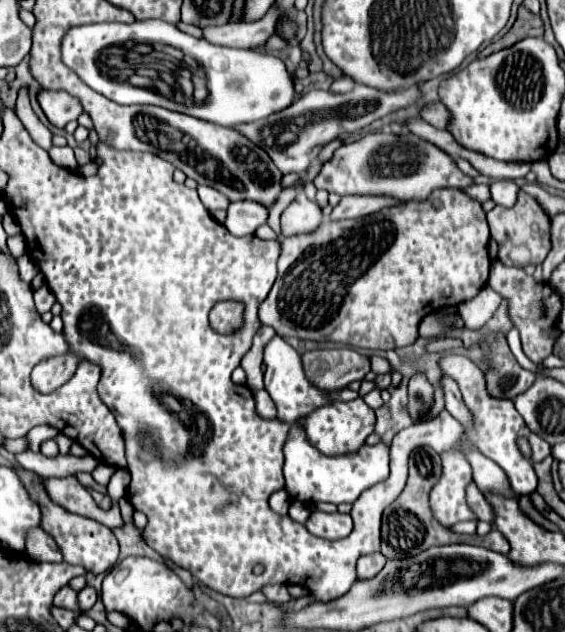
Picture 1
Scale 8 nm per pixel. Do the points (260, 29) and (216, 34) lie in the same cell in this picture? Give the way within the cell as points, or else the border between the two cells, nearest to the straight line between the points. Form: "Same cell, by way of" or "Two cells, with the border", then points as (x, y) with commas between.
Same cell, by way of (238, 34)

